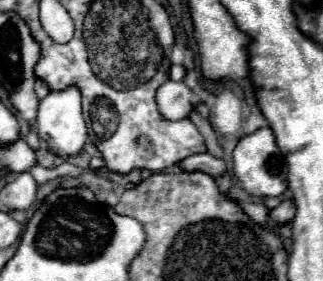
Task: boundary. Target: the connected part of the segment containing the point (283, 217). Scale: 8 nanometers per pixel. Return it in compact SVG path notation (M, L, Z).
M291 198L283 200L277 208L273 208L273 210L269 212L269 216L271 216L271 220L275 220L277 224L289 224L289 222L293 220L293 216L295 216L295 202L293 202Z

